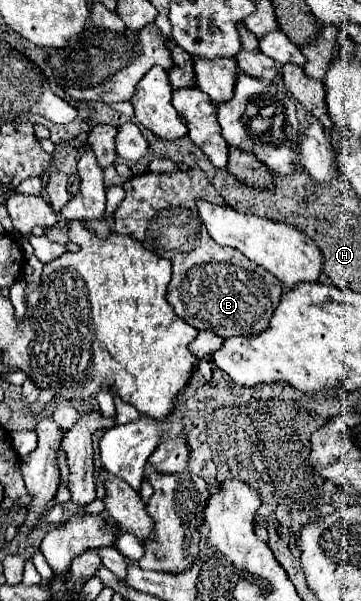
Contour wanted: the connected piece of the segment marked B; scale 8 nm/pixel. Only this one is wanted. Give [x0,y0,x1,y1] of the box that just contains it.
[114,168,282,338]

